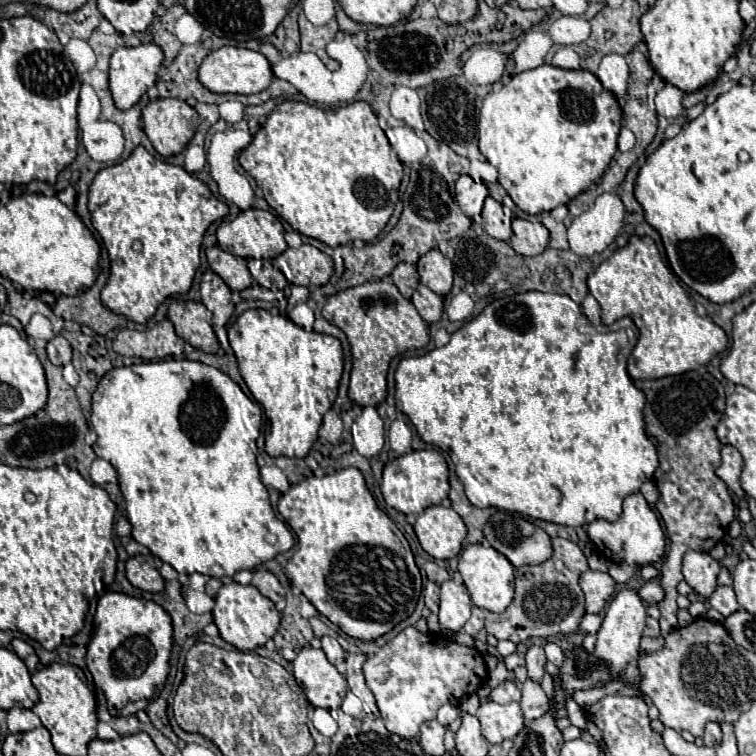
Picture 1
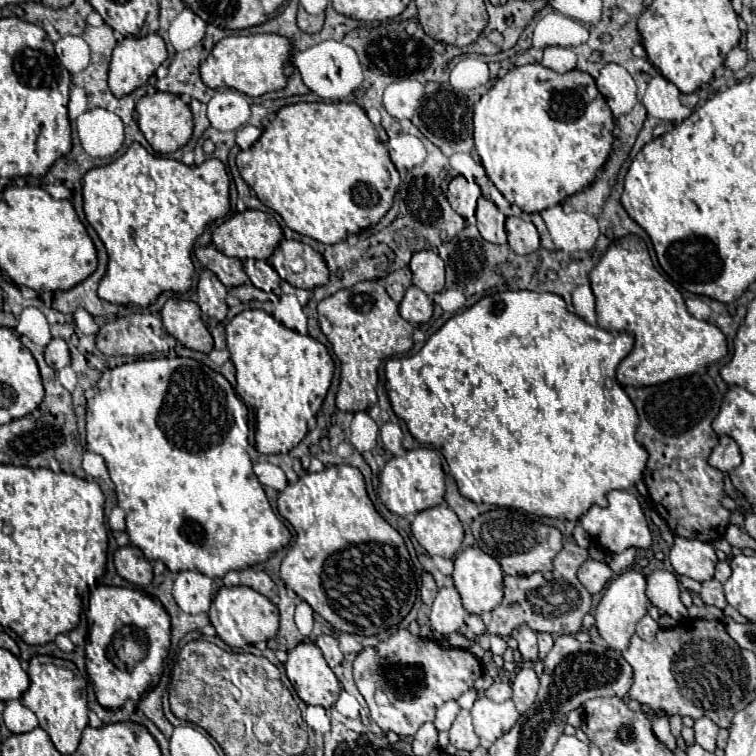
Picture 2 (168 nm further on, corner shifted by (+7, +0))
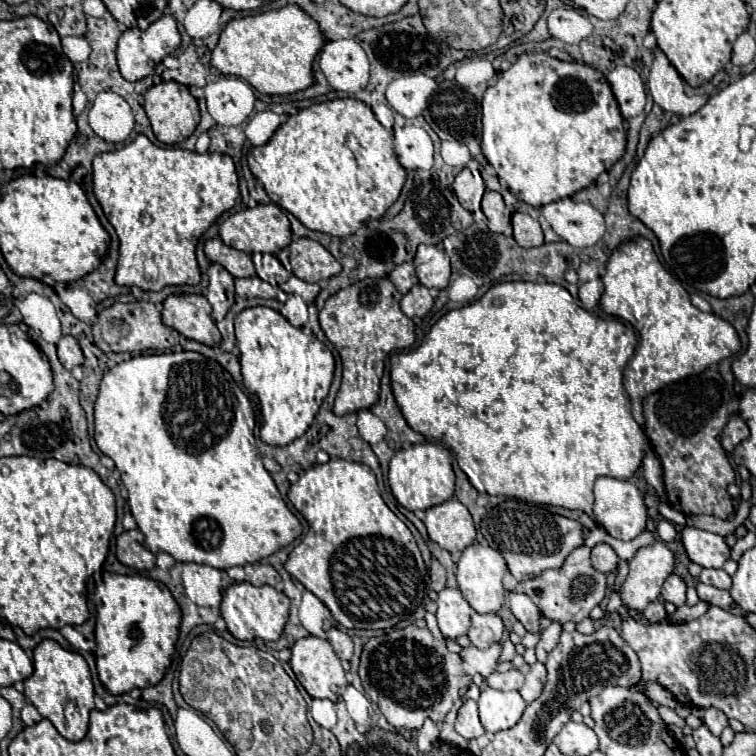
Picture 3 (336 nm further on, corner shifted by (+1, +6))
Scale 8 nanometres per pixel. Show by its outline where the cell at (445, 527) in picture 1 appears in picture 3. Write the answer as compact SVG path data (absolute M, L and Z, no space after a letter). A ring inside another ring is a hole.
M456 497L426 509L424 525L428 537L450 553L464 551L476 539L472 517Z

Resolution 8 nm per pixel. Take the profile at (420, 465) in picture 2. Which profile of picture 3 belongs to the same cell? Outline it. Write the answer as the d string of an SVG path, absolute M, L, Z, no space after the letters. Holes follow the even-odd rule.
M422 443L412 445L410 449L398 451L390 461L388 483L392 495L408 511L428 509L448 501L454 495L454 471L452 471L452 453L442 443Z

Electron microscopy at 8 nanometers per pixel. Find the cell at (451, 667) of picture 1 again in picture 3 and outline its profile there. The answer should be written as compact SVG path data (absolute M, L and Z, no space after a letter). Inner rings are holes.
M408 625L368 639L360 657L360 679L364 691L380 707L392 727L418 731L426 717L434 723L444 721L446 713L458 701L460 689L470 687L476 673L488 679L498 667L500 649L498 643L488 649L468 645L458 653L452 653L446 643L436 639L428 629Z

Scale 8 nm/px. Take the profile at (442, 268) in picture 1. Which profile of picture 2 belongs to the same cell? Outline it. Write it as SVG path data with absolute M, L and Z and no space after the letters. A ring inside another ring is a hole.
M418 251L410 261L412 283L426 295L440 293L444 289L444 261L434 251Z

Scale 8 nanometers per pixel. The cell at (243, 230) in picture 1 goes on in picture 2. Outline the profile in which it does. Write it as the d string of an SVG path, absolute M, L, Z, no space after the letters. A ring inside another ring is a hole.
M252 209L244 213L236 213L228 221L224 221L220 227L216 227L212 233L212 243L218 251L222 251L228 257L242 259L242 261L244 259L268 259L282 239L284 235L282 235L282 229L276 217L272 213L252 211Z

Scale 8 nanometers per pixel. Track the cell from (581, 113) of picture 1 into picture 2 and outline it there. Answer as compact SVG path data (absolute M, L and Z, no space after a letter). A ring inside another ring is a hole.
M540 63L510 69L474 105L474 145L488 179L524 213L540 213L586 189L614 143L614 115L596 81L580 71L556 73Z

